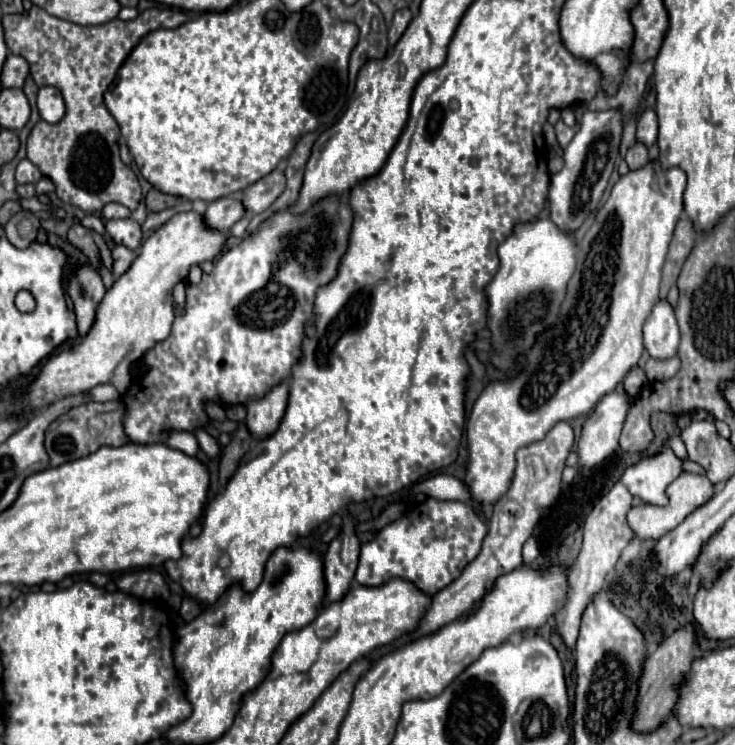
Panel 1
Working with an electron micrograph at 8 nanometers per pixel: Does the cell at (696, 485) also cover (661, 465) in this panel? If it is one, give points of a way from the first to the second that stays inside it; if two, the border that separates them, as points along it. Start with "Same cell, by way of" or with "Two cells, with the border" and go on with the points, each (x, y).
Two cells, with the border (642, 503), (644, 505), (666, 506), (669, 503), (669, 497), (666, 493), (667, 488), (671, 485), (671, 482), (674, 482), (684, 472)

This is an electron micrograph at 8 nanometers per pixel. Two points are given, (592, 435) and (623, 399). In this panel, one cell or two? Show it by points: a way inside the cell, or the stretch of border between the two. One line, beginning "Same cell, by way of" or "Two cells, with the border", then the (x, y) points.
Same cell, by way of (608, 414)

